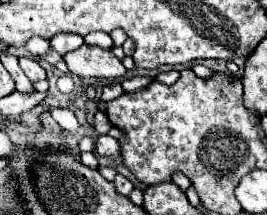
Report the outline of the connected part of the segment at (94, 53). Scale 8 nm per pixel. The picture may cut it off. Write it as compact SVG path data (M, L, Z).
M82 44L80 48L66 52L62 58L68 70L80 78L116 80L126 74L126 68L122 66L122 61L114 56L114 52L100 46Z

